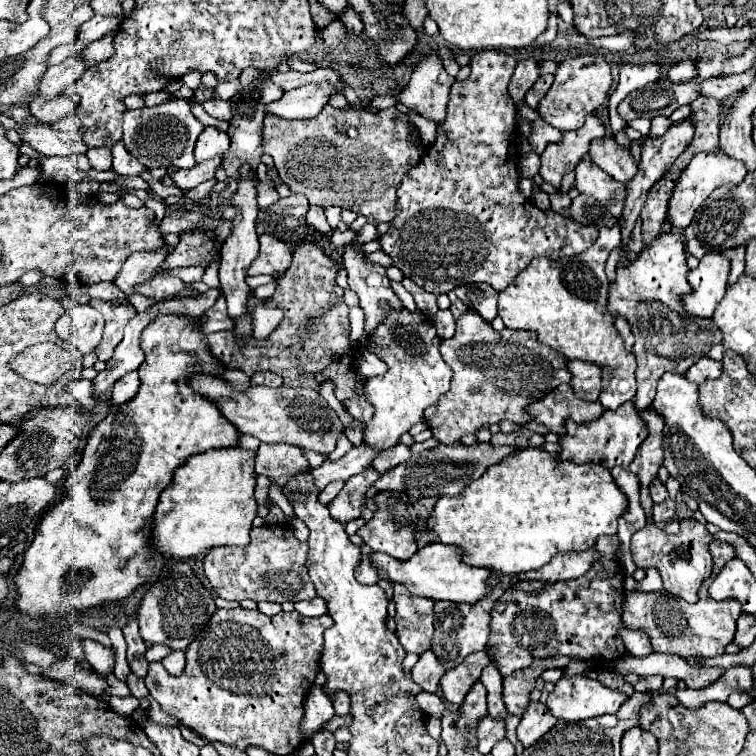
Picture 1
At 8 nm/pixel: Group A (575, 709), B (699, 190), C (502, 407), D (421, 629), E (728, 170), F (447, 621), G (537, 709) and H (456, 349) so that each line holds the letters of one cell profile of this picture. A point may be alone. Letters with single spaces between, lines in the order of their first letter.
A
B E
C H
D
F
G

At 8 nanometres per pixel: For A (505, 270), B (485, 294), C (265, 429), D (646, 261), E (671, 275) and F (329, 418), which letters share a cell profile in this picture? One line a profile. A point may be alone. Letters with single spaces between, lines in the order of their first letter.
A
B
C F
D E

